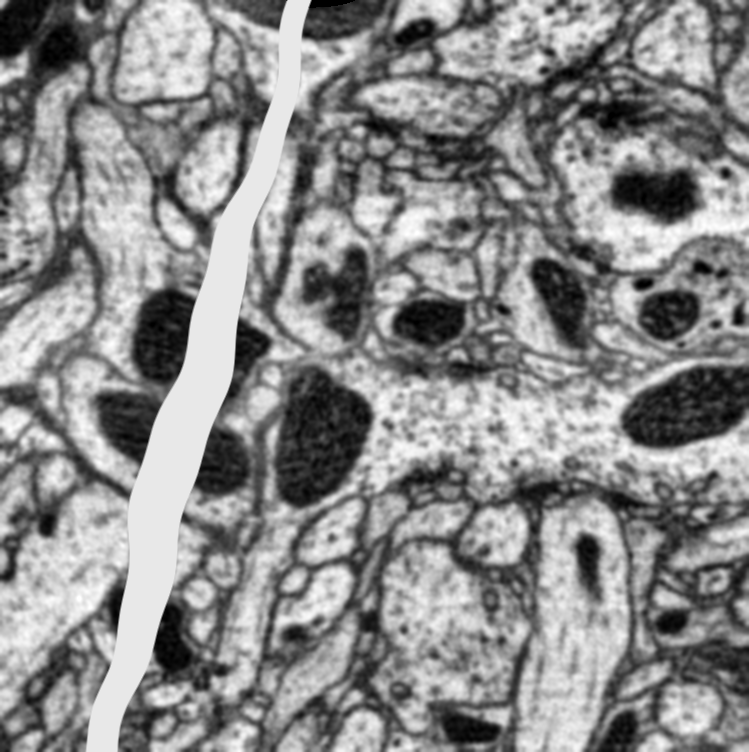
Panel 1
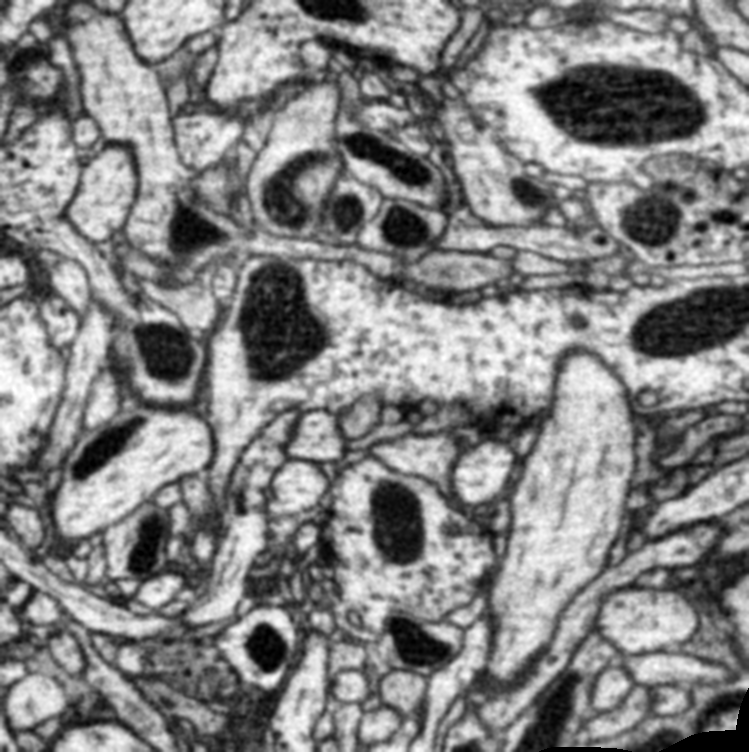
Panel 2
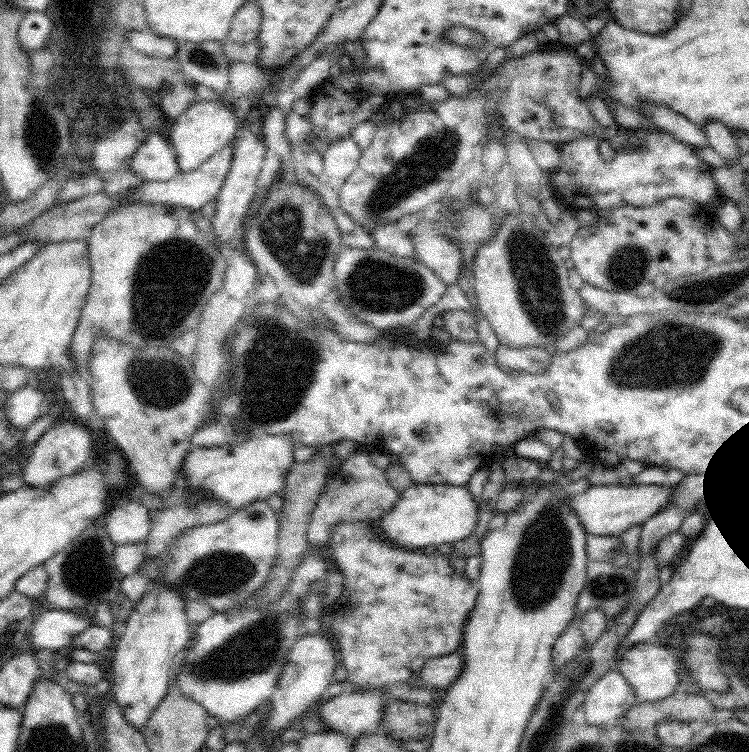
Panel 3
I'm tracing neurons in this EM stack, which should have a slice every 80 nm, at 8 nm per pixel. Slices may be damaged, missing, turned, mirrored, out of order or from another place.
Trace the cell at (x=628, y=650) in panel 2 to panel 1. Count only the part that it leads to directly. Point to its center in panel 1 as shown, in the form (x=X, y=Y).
(x=684, y=709)

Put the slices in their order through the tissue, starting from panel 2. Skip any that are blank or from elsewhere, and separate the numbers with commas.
2, 1, 3

